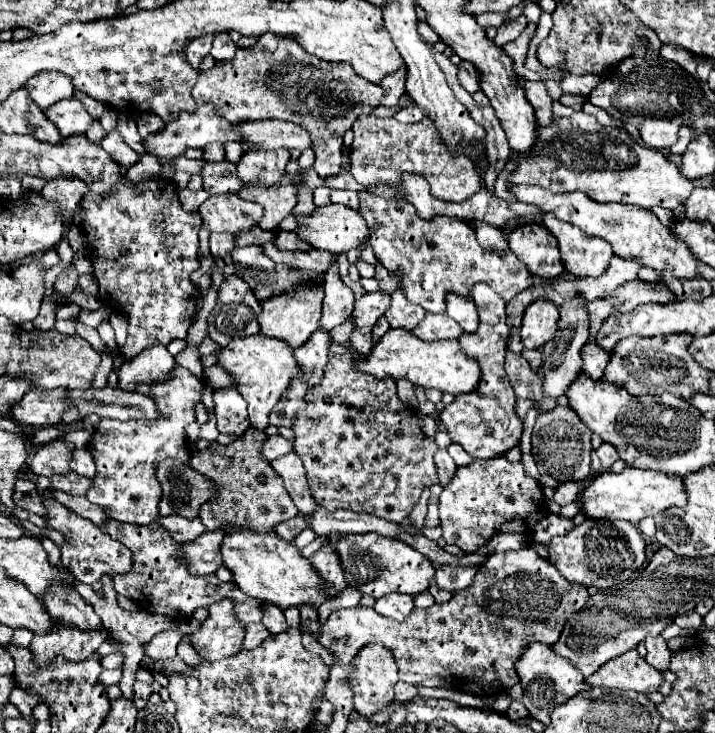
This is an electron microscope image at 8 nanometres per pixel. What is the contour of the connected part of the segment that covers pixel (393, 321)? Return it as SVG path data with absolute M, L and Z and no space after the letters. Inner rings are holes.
M395 290L391 296L393 296L393 302L391 302L389 310L385 312L385 318L389 320L391 328L413 330L425 318L425 310L411 304L403 290Z

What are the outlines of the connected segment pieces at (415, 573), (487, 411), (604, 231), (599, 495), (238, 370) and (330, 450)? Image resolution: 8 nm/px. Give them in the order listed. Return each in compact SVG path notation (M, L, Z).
M329 534L329 546L337 552L347 586L359 590L361 594L369 594L373 598L383 598L393 592L401 594L419 594L427 590L429 580L433 578L435 570L431 560L427 560L421 552L411 548L409 544L387 538L381 534Z
M487 284L473 286L473 300L479 312L479 328L471 334L463 332L459 336L459 344L463 352L479 364L481 380L473 392L457 394L453 402L443 408L441 424L447 428L451 440L461 444L467 454L471 454L473 458L491 460L519 444L519 438L523 434L523 422L515 414L515 394L503 370L509 338L505 302L499 300L499 296L495 296L495 292Z
M513 184L513 186L509 186L509 192L519 202L535 204L543 212L555 214L559 220L569 222L569 224L581 228L585 234L599 236L599 238L607 240L615 248L615 254L617 256L639 258L639 262L643 266L649 266L649 268L655 268L655 270L663 270L667 266L673 266L673 274L677 278L695 278L695 276L699 276L697 274L695 260L693 260L689 248L679 238L675 238L675 234L671 232L671 228L663 226L651 210L635 208L635 206L629 206L629 204L617 204L617 202L599 204L599 202L593 202L583 192L553 194L553 192L543 190L539 186Z
M627 466L621 474L603 472L589 482L583 492L579 492L579 508L587 518L605 518L605 520L627 520L637 524L645 516L655 516L657 512L669 506L683 506L687 502L681 478L665 476L655 470L641 470Z
M253 334L253 336L245 336L245 338L235 338L235 340L231 340L231 344L221 348L217 358L219 358L219 366L229 370L231 376L235 378L237 390L241 392L241 396L249 404L251 426L259 428L259 430L267 428L269 412L281 400L283 392L289 388L289 382L303 376L301 366L295 360L293 348L287 342L269 338L265 334Z
M331 342L331 356L321 384L311 388L307 394L307 408L299 412L293 424L293 448L303 460L309 490L317 504L327 510L345 508L373 514L391 522L401 522L417 504L421 490L439 482L433 462L437 444L433 438L421 432L413 410L409 410L398 398L395 380L391 377L378 379L375 376L359 376L359 372L351 372L351 356L357 356L353 348Z

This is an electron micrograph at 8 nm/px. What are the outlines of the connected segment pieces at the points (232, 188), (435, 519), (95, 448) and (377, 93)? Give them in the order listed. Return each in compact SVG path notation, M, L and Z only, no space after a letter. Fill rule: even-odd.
M205 162L203 170L203 188L209 194L223 194L223 192L239 192L243 188L241 178L237 176L237 168L233 162Z
M429 498L429 504L427 504L427 516L425 516L425 528L429 526L439 526L439 514L437 514L437 498Z
M177 366L177 376L167 378L165 382L151 384L148 396L151 396L157 404L161 418L155 422L147 421L120 421L111 418L101 418L96 428L95 438L89 442L89 452L93 454L97 474L91 480L93 486L87 492L87 500L109 510L107 514L119 522L131 522L131 524L151 524L157 520L159 514L159 496L161 496L161 484L155 476L155 466L165 460L167 456L189 456L187 452L187 442L185 442L185 426L195 420L195 410L193 406L201 402L201 388L203 382L195 378L189 370Z
M271 32L259 36L255 46L239 48L233 60L217 62L213 68L201 70L193 88L193 100L197 104L213 102L219 108L219 114L229 122L243 124L247 120L277 118L307 128L315 140L315 172L319 172L319 176L335 176L341 170L343 134L351 130L361 114L369 114L377 108L381 96L383 90L355 74L351 64L327 64L317 56L303 52L291 36L275 36ZM297 84L309 88L311 94L321 96L331 108L305 108L305 102L299 100L299 92L295 92Z

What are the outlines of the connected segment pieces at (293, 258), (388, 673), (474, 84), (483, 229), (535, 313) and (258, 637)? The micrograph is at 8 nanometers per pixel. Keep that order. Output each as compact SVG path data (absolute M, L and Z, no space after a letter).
M267 242L263 246L263 250L273 262L281 262L281 264L303 268L303 270L327 272L331 266L339 266L337 256L333 256L331 252L319 252L315 248L307 250L307 252L283 252L283 250L277 250L273 246L273 242Z
M369 644L365 648L361 648L357 652L357 656L353 658L353 670L351 670L351 678L347 680L347 684L353 690L353 702L355 702L355 710L361 716L373 716L377 714L377 710L383 708L383 704L387 704L393 698L393 686L397 684L397 664L395 658L391 656L391 652L387 652L387 648L383 648L383 644Z
M463 62L459 66L459 82L469 94L475 94L481 88L481 74L471 62Z
M473 222L473 228L477 232L477 240L483 248L487 250L493 250L493 252L499 252L499 250L509 250L509 244L507 244L507 238L505 234L495 228L495 226L489 226L489 224L479 224L479 222Z
M537 298L527 306L521 324L521 340L525 348L541 348L557 332L559 310L547 298Z
M257 622L257 624L247 624L247 636L245 636L245 646L259 646L267 636L269 636L269 630Z

